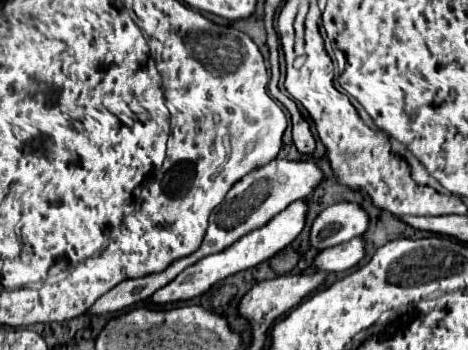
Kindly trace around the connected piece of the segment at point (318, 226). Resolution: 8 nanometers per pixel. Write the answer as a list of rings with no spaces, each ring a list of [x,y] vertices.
[[[342,202],[334,204],[318,214],[310,230],[310,242],[318,250],[342,244],[354,236],[360,236],[368,228],[368,214],[360,204]]]

